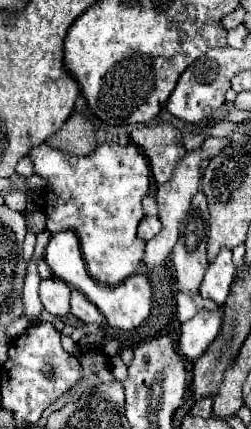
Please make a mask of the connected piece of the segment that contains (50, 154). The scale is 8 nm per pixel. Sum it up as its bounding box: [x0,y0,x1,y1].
[29,142,151,284]

